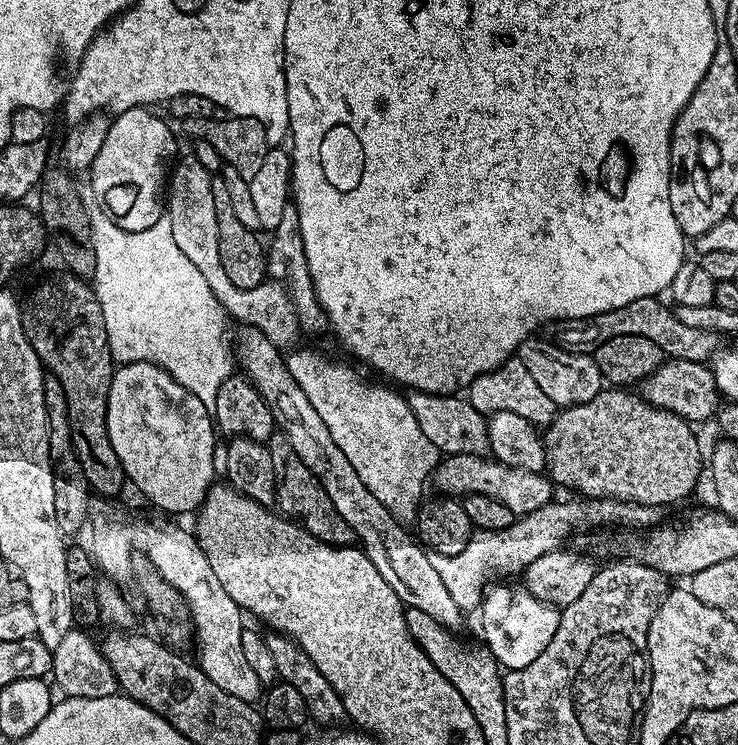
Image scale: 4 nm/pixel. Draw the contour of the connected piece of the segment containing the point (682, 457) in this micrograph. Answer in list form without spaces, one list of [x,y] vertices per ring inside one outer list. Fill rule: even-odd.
[[[608,386],[601,390],[590,402],[569,404],[563,410],[557,411],[552,423],[547,425],[543,433],[544,455],[546,457],[546,472],[557,485],[564,488],[573,488],[573,493],[593,500],[626,500],[630,504],[643,504],[645,506],[661,506],[660,504],[676,504],[684,500],[696,488],[700,480],[700,444],[696,441],[696,432],[689,421],[670,410],[656,408],[653,404],[644,401],[643,396],[632,390],[625,390],[620,386]]]

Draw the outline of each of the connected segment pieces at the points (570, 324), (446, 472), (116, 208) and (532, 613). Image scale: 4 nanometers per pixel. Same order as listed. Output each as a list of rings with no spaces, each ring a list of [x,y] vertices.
[[[647,296],[616,308],[613,312],[587,316],[585,320],[557,320],[547,329],[546,336],[562,350],[585,354],[595,353],[596,348],[602,346],[602,342],[610,342],[610,338],[615,336],[641,336],[654,341],[671,359],[700,363],[709,361],[719,349],[719,335],[698,330],[698,326],[686,326],[686,322],[679,320],[675,311],[671,307],[668,309],[662,301],[663,299]]]
[[[484,454],[445,455],[436,465],[435,480],[437,486],[444,491],[441,493],[447,494],[449,497],[485,496],[506,506],[517,518],[531,512],[543,512],[544,508],[554,500],[554,496],[552,496],[553,481],[544,472],[515,468]]]
[[[141,106],[127,108],[125,112],[119,113],[116,120],[109,123],[102,148],[98,150],[98,156],[94,158],[90,169],[92,192],[100,203],[97,204],[99,211],[126,231],[146,230],[162,219],[166,169],[173,159],[176,140],[168,129],[169,121],[163,115],[155,116],[152,112],[155,111]]]
[[[523,583],[495,584],[483,593],[478,609],[480,628],[484,631],[483,643],[501,669],[525,668],[550,646],[550,638],[554,638],[554,630],[558,630],[561,609],[536,598]]]

